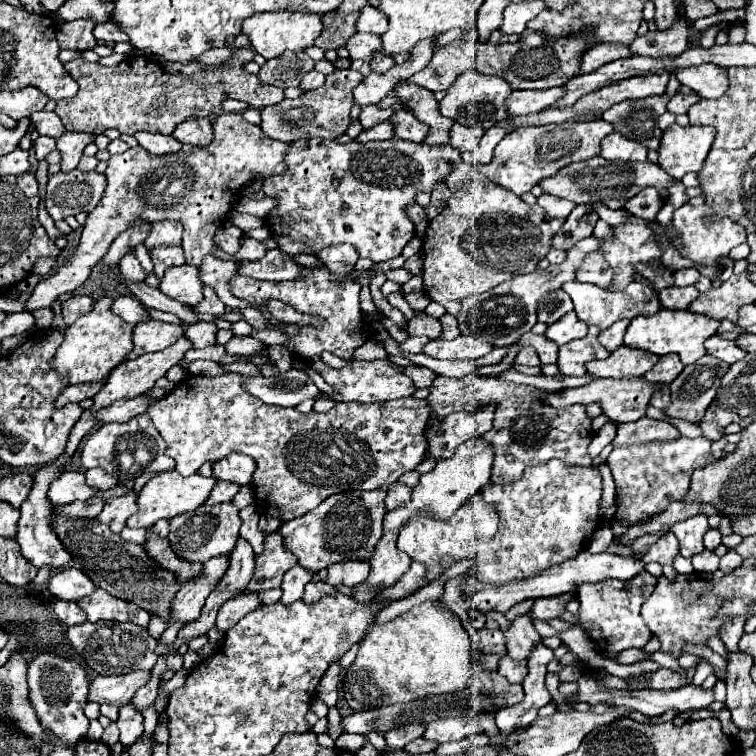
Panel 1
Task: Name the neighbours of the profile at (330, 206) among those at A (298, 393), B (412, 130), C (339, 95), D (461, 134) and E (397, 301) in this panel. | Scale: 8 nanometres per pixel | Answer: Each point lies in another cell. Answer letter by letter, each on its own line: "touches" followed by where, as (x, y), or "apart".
A: apart
B: touches (406, 139)
C: touches (313, 138)
D: touches (455, 148)
E: apart

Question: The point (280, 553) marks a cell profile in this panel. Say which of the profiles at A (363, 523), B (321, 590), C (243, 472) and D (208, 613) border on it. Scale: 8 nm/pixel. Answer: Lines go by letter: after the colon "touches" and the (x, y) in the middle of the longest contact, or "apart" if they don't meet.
A: touches (286, 547)
B: apart
C: apart
D: touches (252, 575)

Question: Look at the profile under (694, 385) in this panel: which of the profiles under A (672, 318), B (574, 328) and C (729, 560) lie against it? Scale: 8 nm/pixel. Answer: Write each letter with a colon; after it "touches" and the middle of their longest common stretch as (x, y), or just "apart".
A: touches (696, 361)
B: apart
C: apart

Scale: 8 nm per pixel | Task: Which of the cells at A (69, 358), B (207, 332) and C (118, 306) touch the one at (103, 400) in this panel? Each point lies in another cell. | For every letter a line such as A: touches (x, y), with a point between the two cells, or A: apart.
A: touches (113, 369)
B: touches (188, 341)
C: apart

